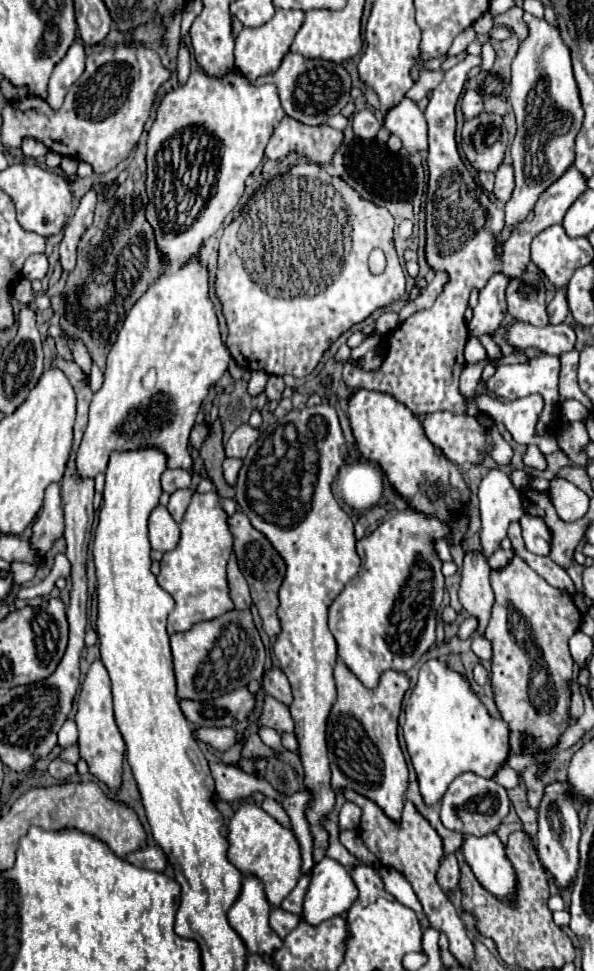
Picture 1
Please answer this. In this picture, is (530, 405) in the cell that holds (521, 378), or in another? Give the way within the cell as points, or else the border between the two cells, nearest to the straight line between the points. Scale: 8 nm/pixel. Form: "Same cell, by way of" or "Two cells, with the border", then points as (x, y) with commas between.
Two cells, with the border (499, 399), (513, 401), (525, 396), (541, 395), (545, 401), (545, 407), (542, 409), (542, 414), (537, 424), (538, 432)

